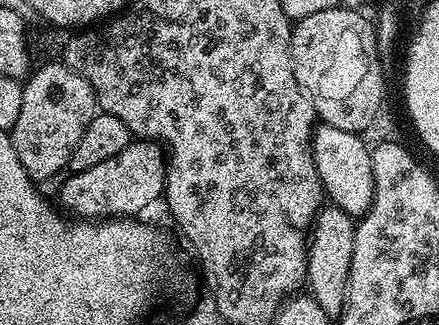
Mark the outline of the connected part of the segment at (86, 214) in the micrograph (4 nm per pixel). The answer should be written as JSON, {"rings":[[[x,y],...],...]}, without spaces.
{"rings":[[[131,140],[120,155],[104,159],[104,163],[96,163],[96,167],[88,167],[88,171],[70,173],[58,193],[57,204],[78,219],[122,219],[127,215],[138,215],[141,209],[148,208],[157,197],[159,200],[163,196],[166,163],[167,158],[159,142]]]}

